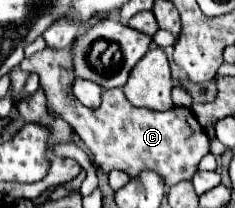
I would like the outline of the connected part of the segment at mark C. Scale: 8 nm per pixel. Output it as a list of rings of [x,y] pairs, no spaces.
[[[72,46],[54,50],[44,48],[34,56],[26,58],[20,68],[30,74],[40,76],[40,88],[44,90],[48,114],[54,118],[66,120],[72,130],[82,138],[82,142],[92,152],[96,166],[104,172],[112,168],[126,172],[131,178],[144,170],[152,170],[164,178],[166,186],[174,186],[182,180],[190,180],[198,170],[200,160],[206,156],[206,146],[210,146],[208,134],[196,122],[188,108],[172,110],[148,110],[132,106],[122,90],[104,92],[102,106],[98,110],[86,108],[72,94],[72,76],[74,76],[74,50]]]

